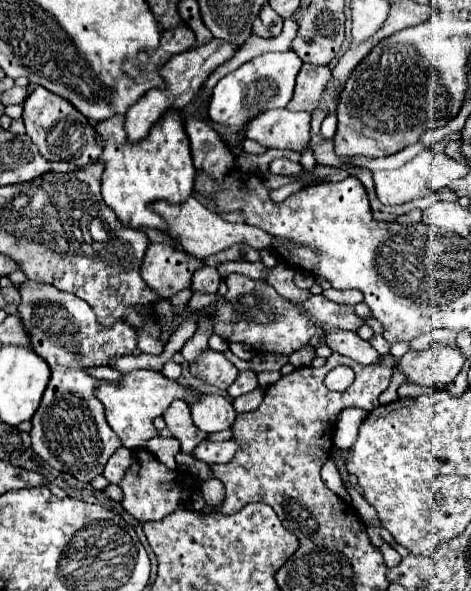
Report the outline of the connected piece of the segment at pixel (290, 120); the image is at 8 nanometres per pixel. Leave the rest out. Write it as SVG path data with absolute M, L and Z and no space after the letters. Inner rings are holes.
M273 109L255 117L245 129L247 137L267 149L289 149L301 153L305 171L313 171L315 157L309 148L311 113L293 113L289 109Z

